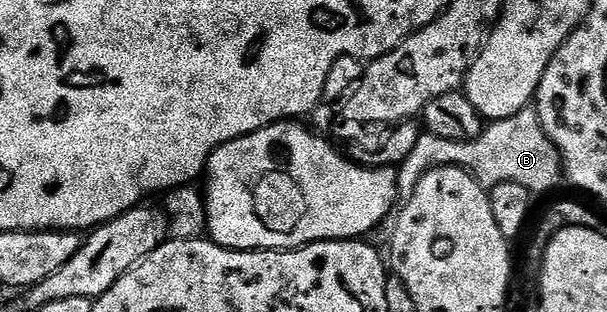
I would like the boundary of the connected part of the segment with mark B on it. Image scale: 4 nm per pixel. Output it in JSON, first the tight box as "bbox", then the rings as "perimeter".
{"bbox":[398,108,562,198],"perimeter":[[[532,108],[519,110],[509,118],[489,121],[484,131],[469,142],[442,140],[442,136],[421,132],[418,144],[414,144],[410,156],[406,156],[406,160],[398,167],[400,198],[409,198],[414,188],[418,188],[418,180],[422,180],[426,172],[439,166],[461,166],[485,188],[507,182],[522,184],[522,188],[526,188],[534,196],[548,194],[562,182],[560,154],[550,136],[546,136],[536,111]]]}

